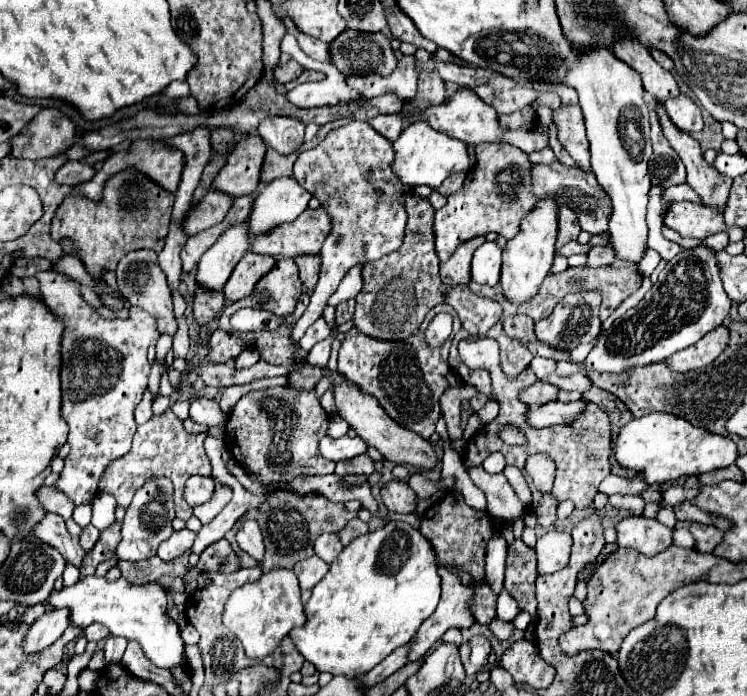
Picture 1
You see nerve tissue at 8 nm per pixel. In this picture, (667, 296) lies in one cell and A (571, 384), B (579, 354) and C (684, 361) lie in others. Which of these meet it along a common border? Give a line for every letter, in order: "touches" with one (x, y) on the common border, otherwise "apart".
A: touches (570, 375)
B: touches (588, 353)
C: touches (693, 342)

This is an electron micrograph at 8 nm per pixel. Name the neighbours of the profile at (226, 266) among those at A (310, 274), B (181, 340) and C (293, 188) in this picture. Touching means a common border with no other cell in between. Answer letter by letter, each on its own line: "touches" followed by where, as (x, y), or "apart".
A: apart
B: apart
C: touches (249, 227)

